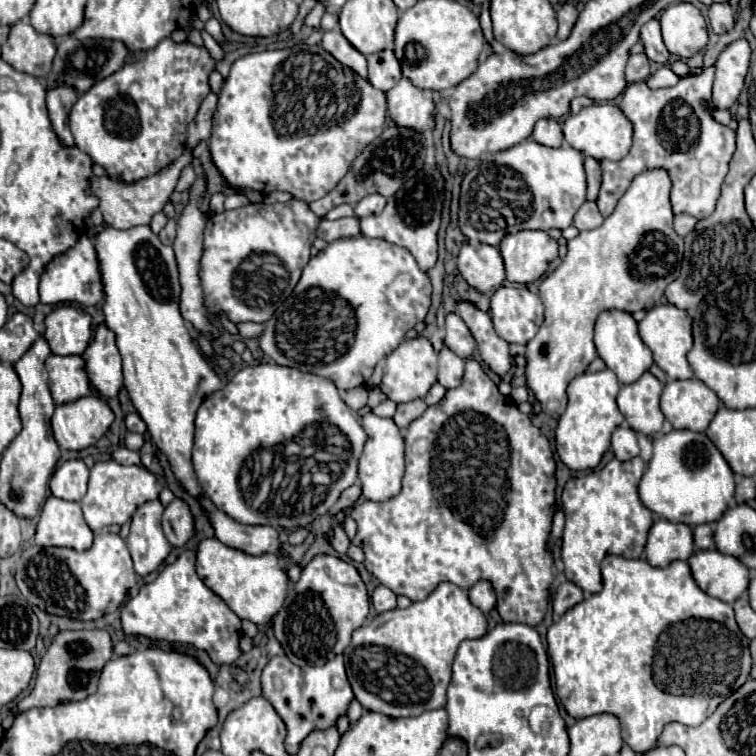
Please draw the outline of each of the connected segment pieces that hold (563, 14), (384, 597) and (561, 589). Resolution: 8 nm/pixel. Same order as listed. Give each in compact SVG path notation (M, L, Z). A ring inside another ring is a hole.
M565 3L559 11L557 11L557 21L559 21L559 31L557 31L557 39L563 41L569 37L575 21L577 21L577 15L579 11L575 9L573 3Z
M379 585L373 595L371 595L371 603L375 607L377 613L383 613L383 611L389 611L389 609L395 609L397 607L397 595L385 587L385 585Z
M563 581L553 593L553 613L563 615L567 609L571 609L579 601L583 601L583 591L575 583Z

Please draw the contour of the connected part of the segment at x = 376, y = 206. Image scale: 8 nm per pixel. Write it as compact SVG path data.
M373 193L373 195L367 195L363 197L357 205L355 205L355 215L357 217L367 217L367 215L375 215L375 213L381 213L383 207L385 207L387 199L379 193Z

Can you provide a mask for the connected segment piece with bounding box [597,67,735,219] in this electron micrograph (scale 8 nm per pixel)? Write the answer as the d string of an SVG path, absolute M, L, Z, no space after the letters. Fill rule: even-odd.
M705 67L701 75L687 75L675 87L655 91L651 91L643 81L627 85L619 109L633 123L633 145L621 161L601 161L603 183L597 207L603 217L613 213L633 177L649 169L667 169L673 181L671 205L675 215L687 213L695 219L705 219L715 211L721 183L735 151L735 131L717 123L713 113L701 105L701 101L711 101L713 75L715 67Z

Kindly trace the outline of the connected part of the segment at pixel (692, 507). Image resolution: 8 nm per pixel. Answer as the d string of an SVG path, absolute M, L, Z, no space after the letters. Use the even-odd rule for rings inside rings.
M685 429L653 439L653 457L639 483L639 497L647 509L671 523L685 523L693 527L717 521L725 513L733 495L733 471L705 433Z

